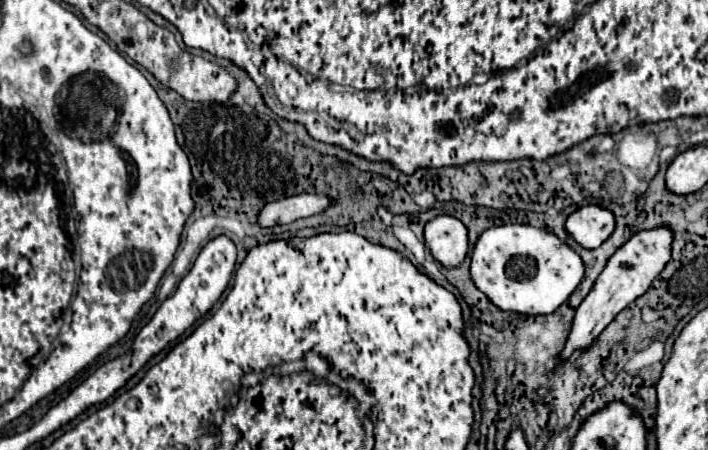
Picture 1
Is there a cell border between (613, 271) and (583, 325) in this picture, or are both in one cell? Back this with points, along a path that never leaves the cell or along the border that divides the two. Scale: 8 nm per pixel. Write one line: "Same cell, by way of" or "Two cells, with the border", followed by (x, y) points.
Same cell, by way of (599, 301)

